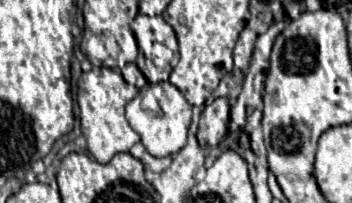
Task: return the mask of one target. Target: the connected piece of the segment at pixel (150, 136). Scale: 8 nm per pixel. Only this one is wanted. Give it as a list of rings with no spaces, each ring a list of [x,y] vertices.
[[[164,82],[162,90],[164,90],[164,94],[160,98],[162,114],[152,112],[152,110],[144,110],[140,96],[134,98],[126,106],[126,118],[128,118],[130,126],[140,134],[140,138],[142,138],[140,142],[146,146],[146,150],[156,158],[176,154],[186,144],[186,134],[188,134],[188,126],[190,126],[190,118],[192,118],[190,104],[186,102],[186,98],[180,94],[180,90],[176,86],[172,86],[170,82]]]

